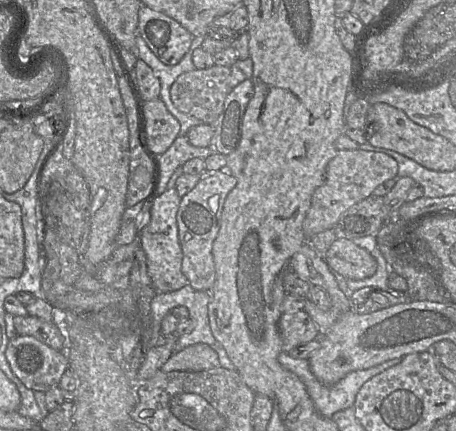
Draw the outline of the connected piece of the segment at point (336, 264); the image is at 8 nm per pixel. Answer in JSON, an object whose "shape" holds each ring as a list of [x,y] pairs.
{"shape":[[[346,237],[336,238],[324,259],[332,271],[338,272],[347,280],[369,278],[377,270],[374,257]]]}

